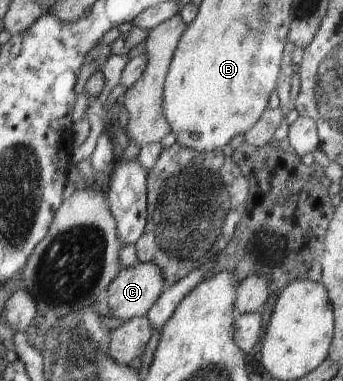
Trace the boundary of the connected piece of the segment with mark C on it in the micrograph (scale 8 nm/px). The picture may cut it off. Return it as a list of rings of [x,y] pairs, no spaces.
[[[139,261],[134,267],[122,268],[107,289],[112,317],[120,321],[144,317],[165,287],[156,263]]]

